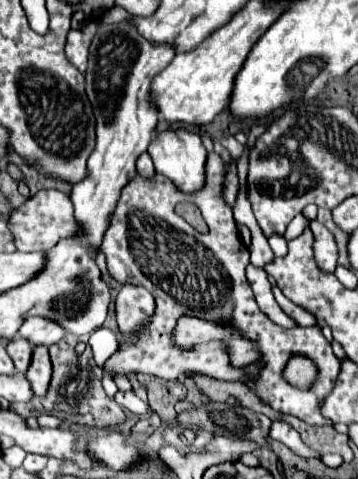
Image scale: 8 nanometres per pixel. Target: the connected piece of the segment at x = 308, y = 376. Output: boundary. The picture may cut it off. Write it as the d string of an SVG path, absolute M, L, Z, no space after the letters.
M292 355L290 361L286 361L284 379L290 385L296 385L298 389L312 389L312 385L316 383L316 377L318 377L318 369L310 357Z

